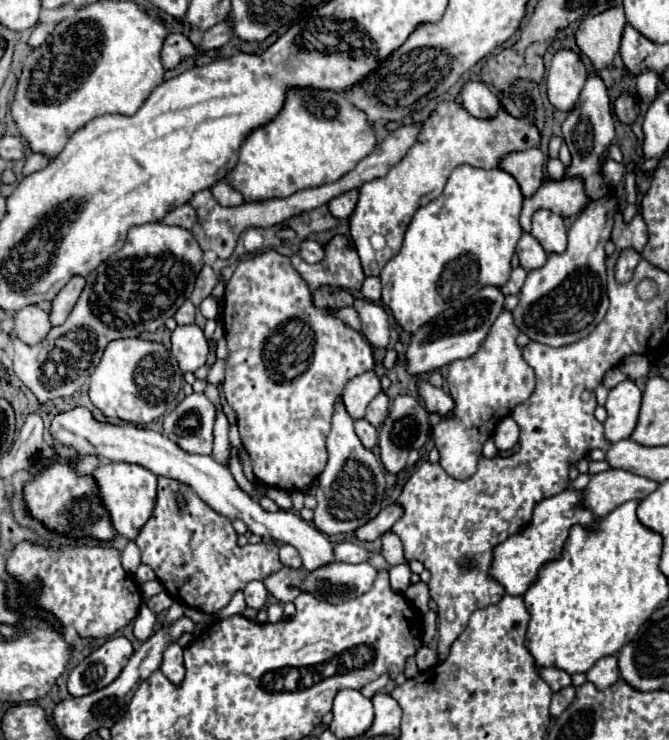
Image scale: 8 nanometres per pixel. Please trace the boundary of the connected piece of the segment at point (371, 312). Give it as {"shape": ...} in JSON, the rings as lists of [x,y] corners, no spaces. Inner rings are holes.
{"shape":[[[356,299],[352,305],[360,317],[362,323],[362,333],[368,339],[368,343],[372,347],[386,347],[390,341],[390,321],[388,321],[388,313],[382,305],[364,301],[364,299]]]}

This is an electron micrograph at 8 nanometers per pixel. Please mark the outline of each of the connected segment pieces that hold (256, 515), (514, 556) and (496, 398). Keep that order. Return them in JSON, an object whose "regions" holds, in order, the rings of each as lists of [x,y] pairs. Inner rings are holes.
{"regions":[[[[74,407],[70,411],[56,413],[54,421],[50,425],[50,435],[54,437],[56,443],[66,445],[80,455],[98,455],[98,457],[110,459],[110,461],[136,463],[136,465],[146,467],[154,475],[164,475],[164,477],[170,477],[170,479],[176,479],[176,481],[188,485],[216,513],[228,517],[230,521],[234,521],[234,519],[244,521],[250,533],[260,535],[262,539],[272,539],[276,543],[288,543],[288,545],[296,547],[306,571],[314,571],[314,569],[334,561],[334,545],[312,523],[304,521],[300,515],[296,515],[292,511],[282,511],[282,509],[276,513],[264,511],[256,499],[252,499],[248,493],[244,493],[238,487],[238,483],[234,481],[234,477],[226,465],[216,463],[210,455],[192,455],[192,453],[182,451],[166,435],[160,435],[152,429],[136,427],[132,423],[112,425],[106,421],[96,421],[92,411],[86,407]]],[[[566,489],[554,497],[540,501],[534,509],[530,523],[520,533],[510,535],[506,541],[498,543],[492,549],[492,565],[488,569],[488,577],[498,581],[508,595],[524,595],[526,589],[536,581],[540,567],[560,557],[564,541],[568,539],[570,527],[576,523],[590,525],[594,519],[596,519],[594,513],[584,507],[580,491]],[[570,511],[574,511],[572,517],[570,517]]],[[[502,311],[494,325],[490,327],[480,349],[462,361],[454,361],[448,365],[448,389],[456,401],[456,409],[450,417],[444,417],[442,423],[434,427],[434,443],[440,451],[442,469],[454,479],[468,479],[474,475],[478,467],[478,459],[482,457],[482,445],[492,437],[496,423],[512,413],[512,409],[526,401],[534,387],[534,371],[524,361],[520,347],[516,345],[518,327],[514,327],[514,319],[510,311]]]]}

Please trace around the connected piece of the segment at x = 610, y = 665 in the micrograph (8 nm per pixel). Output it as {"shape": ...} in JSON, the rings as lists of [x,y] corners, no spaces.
{"shape":[[[608,655],[598,659],[588,671],[586,671],[588,681],[592,681],[596,687],[610,687],[610,683],[616,683],[620,679],[618,671],[618,661],[616,655]]]}

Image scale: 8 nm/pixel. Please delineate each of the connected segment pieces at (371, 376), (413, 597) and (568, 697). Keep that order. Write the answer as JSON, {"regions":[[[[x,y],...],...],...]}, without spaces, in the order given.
{"regions":[[[[374,371],[356,375],[346,383],[346,387],[342,391],[342,399],[344,399],[346,409],[352,415],[352,419],[364,417],[364,411],[366,411],[370,399],[374,399],[374,395],[378,395],[380,389],[382,389],[380,379]]],[[[414,583],[414,585],[410,585],[408,589],[406,589],[406,593],[404,593],[408,599],[410,599],[410,603],[424,615],[426,611],[428,611],[428,601],[430,601],[430,593],[428,593],[428,585],[426,583]]],[[[564,687],[562,691],[558,691],[558,693],[554,693],[554,697],[552,697],[552,705],[550,705],[550,715],[552,717],[558,717],[570,703],[572,703],[572,699],[574,699],[574,687]]]]}

